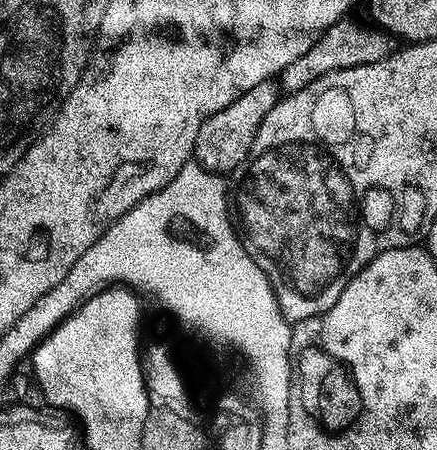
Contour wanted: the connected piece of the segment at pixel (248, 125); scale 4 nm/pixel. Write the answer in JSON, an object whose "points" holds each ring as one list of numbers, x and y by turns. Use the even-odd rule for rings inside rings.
{"points":[[274,80,257,83,257,87,249,87,225,111,217,111,217,115,209,115,205,123,197,131,197,143,193,154,194,164,210,173,229,175,249,155,249,147,253,147,253,139,257,135,257,127,261,127,261,119,273,111,278,104,281,93]]}

